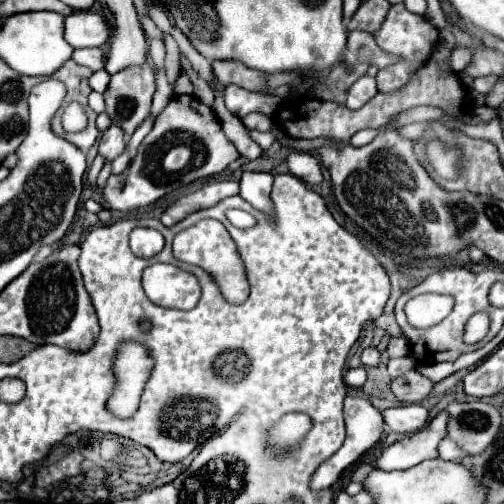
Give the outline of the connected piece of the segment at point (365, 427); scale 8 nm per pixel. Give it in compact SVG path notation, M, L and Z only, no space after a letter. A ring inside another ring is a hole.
M346 397L344 399L344 419L346 419L346 441L344 445L330 457L326 459L314 473L310 485L312 489L324 489L324 487L332 487L338 477L342 475L342 471L346 467L350 467L354 461L358 461L368 449L372 449L384 435L384 419L382 413L368 401L362 397Z

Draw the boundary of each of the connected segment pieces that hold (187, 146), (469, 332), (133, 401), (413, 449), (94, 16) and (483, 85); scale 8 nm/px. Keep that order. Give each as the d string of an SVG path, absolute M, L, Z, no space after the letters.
M178 95L158 115L152 131L140 143L138 153L126 171L108 177L102 189L102 197L110 209L118 211L146 207L176 187L192 183L200 177L220 173L238 157L240 153L224 135L212 107L204 105L192 95Z
M476 313L474 319L470 319L468 325L466 325L464 341L466 341L466 343L476 343L476 341L480 341L486 333L488 333L488 315L486 315L486 313Z
M124 343L120 347L120 353L116 357L116 391L114 395L110 397L108 401L108 407L112 409L112 413L116 413L116 417L130 417L136 409L138 409L138 403L140 403L140 393L142 393L142 387L150 375L150 369L152 369L152 359L148 357L148 349L144 349L144 345L136 345L136 343Z
M442 411L418 433L412 433L412 435L400 439L398 443L386 447L382 457L374 465L378 469L392 471L392 469L408 469L426 459L436 459L438 443L448 433L446 425L448 425L448 413Z
M74 11L66 17L64 37L74 49L102 47L110 39L110 27L98 11Z
M496 75L475 78L474 90L481 94L488 94L490 89L492 89L492 83L496 83Z

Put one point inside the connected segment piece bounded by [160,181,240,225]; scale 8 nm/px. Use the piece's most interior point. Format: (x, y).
(210, 195)

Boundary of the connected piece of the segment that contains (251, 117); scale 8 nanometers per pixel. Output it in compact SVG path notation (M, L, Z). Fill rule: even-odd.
M260 113L249 114L242 120L242 122L248 129L261 132L270 131L273 127L273 120Z

